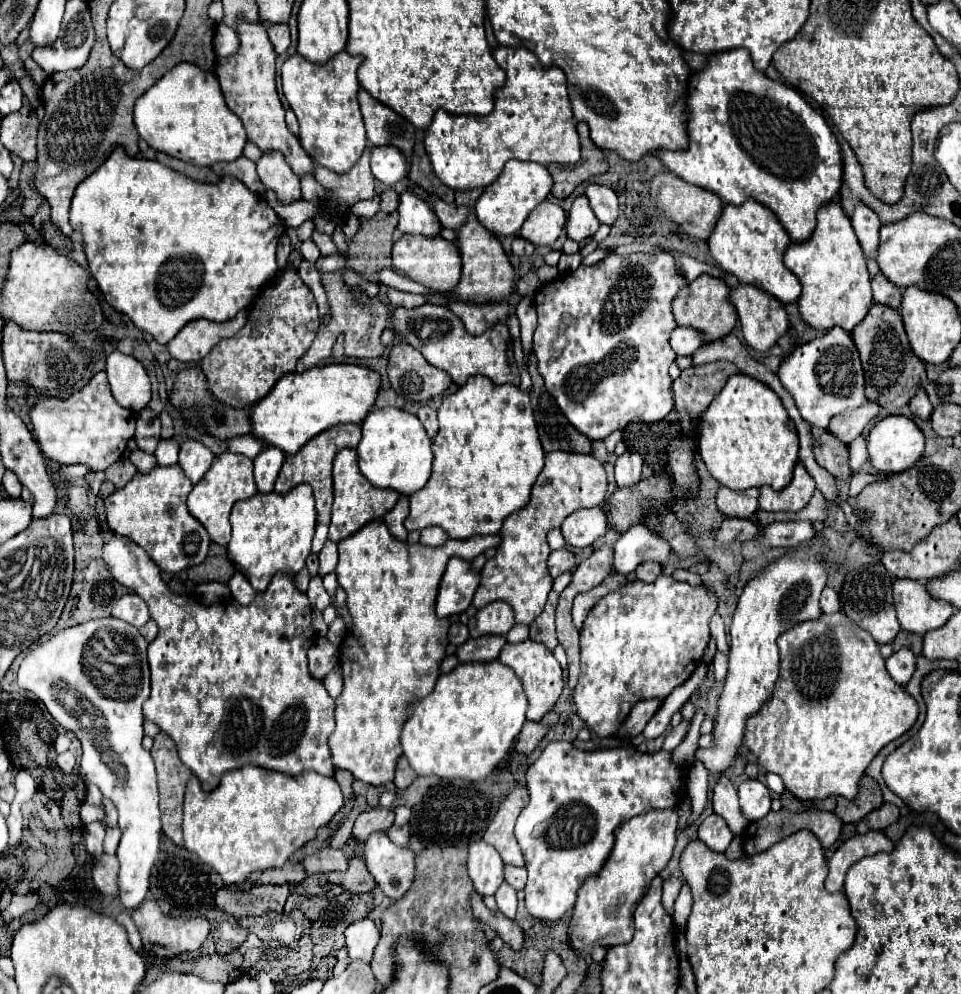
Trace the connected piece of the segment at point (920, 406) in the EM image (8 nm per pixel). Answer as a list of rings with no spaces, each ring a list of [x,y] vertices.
[[[920,389],[918,391],[918,395],[910,401],[910,411],[912,411],[912,415],[916,415],[916,417],[920,417],[922,421],[928,421],[930,419],[930,415],[932,415],[932,405],[930,405],[930,401],[928,401],[928,395]]]

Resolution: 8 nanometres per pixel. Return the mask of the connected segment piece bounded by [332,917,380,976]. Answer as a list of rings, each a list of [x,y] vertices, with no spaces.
[[[366,917],[366,919],[360,919],[360,921],[348,925],[344,935],[346,935],[348,959],[344,963],[342,961],[337,962],[332,970],[333,976],[342,973],[352,961],[370,963],[374,947],[378,945],[378,939],[380,939],[380,929],[370,917]]]

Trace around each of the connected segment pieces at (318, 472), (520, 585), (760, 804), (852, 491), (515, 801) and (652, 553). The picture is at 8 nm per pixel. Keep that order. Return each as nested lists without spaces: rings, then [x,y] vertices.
[[[354,423],[336,425],[330,431],[322,431],[320,435],[316,435],[296,455],[286,455],[286,461],[280,469],[280,475],[278,475],[276,487],[274,487],[276,493],[284,495],[286,491],[290,491],[292,487],[296,487],[300,483],[308,483],[314,489],[318,519],[316,519],[316,535],[312,541],[312,553],[320,553],[320,549],[324,547],[324,543],[328,539],[328,525],[330,525],[330,513],[332,513],[332,461],[340,449],[344,449],[344,447],[354,449],[358,445],[360,437],[362,437],[360,425],[354,425]]]
[[[552,451],[546,455],[546,465],[544,469],[540,471],[538,479],[536,479],[536,485],[532,489],[532,497],[530,497],[530,503],[520,509],[518,513],[512,513],[506,521],[504,521],[504,527],[500,531],[502,535],[502,543],[500,547],[496,549],[496,555],[492,559],[486,561],[484,569],[482,569],[482,581],[480,581],[480,587],[474,595],[474,601],[472,605],[476,609],[492,603],[492,601],[506,601],[512,605],[514,613],[516,613],[516,623],[524,623],[524,625],[530,625],[538,615],[540,611],[544,609],[544,603],[546,603],[546,597],[552,589],[552,577],[548,573],[548,567],[546,567],[546,561],[548,561],[548,555],[550,555],[550,547],[546,543],[546,533],[550,529],[560,529],[562,521],[578,511],[578,509],[584,509],[584,507],[590,507],[590,503],[602,503],[608,495],[608,483],[606,483],[606,473],[604,473],[604,467],[602,463],[594,457],[594,455],[572,455],[572,453],[564,453],[564,451]]]
[[[748,779],[738,787],[740,807],[746,819],[758,821],[770,811],[770,791],[758,779]]]
[[[878,472],[877,474],[868,474],[868,473],[855,474],[850,482],[849,496],[853,497],[858,495],[866,485],[880,478],[881,478],[880,472]]]
[[[516,787],[502,801],[496,817],[492,819],[492,823],[488,825],[488,829],[482,837],[488,845],[492,845],[500,853],[500,857],[506,865],[524,867],[524,857],[522,857],[520,845],[514,837],[514,823],[526,805],[528,805],[528,789]]]
[[[632,525],[628,531],[620,535],[614,543],[614,561],[612,573],[628,575],[635,571],[636,565],[646,559],[656,559],[664,563],[670,557],[670,547],[662,537],[656,537],[646,525]]]

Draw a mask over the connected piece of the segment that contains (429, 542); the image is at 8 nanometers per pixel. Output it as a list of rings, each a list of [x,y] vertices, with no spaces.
[[[428,527],[420,533],[420,543],[426,547],[440,547],[446,543],[446,539],[448,539],[448,535],[438,527]]]

